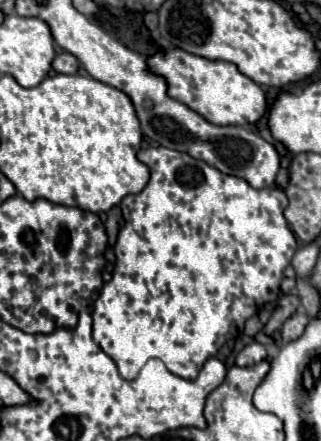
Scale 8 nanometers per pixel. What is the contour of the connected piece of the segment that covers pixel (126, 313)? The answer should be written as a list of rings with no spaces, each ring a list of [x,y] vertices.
[[[162,146],[144,148],[144,150],[138,152],[138,160],[142,160],[150,168],[150,182],[146,184],[146,188],[140,194],[130,194],[130,196],[126,196],[122,200],[124,228],[120,230],[116,246],[114,246],[116,268],[114,268],[112,280],[108,284],[104,284],[104,290],[100,292],[100,298],[94,302],[92,336],[94,336],[94,342],[116,362],[120,376],[126,378],[126,380],[134,380],[138,376],[138,372],[142,370],[142,366],[150,358],[162,360],[172,374],[176,374],[180,378],[194,380],[198,376],[198,372],[202,370],[204,362],[210,356],[216,356],[216,352],[230,338],[236,338],[244,330],[244,322],[252,314],[258,314],[258,310],[266,302],[274,302],[278,298],[284,268],[290,264],[290,260],[292,260],[292,256],[296,252],[296,236],[294,236],[294,232],[290,230],[290,226],[288,226],[288,222],[284,218],[284,208],[288,206],[288,198],[286,198],[284,190],[278,190],[276,186],[254,190],[244,178],[222,174],[214,166],[210,166],[210,164],[206,164],[202,160],[196,160],[186,152],[178,152],[178,150],[170,150],[170,148],[162,148]]]

